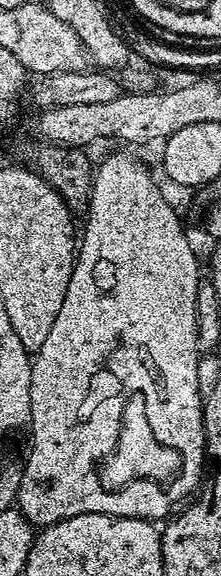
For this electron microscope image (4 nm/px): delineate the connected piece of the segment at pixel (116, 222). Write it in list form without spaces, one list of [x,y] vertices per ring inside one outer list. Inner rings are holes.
[[[113,152],[101,165],[99,163],[96,165],[89,194],[88,216],[89,221],[85,224],[85,237],[83,235],[80,237],[79,247],[76,249],[76,260],[67,284],[66,297],[63,298],[63,304],[59,309],[59,314],[55,317],[54,326],[52,326],[47,340],[31,360],[33,373],[31,374],[31,406],[29,407],[27,432],[33,435],[33,445],[29,448],[29,457],[24,457],[23,460],[16,507],[29,519],[30,524],[38,529],[71,518],[80,512],[106,512],[109,516],[126,516],[154,522],[164,521],[174,511],[173,503],[176,500],[184,501],[190,494],[196,493],[205,470],[205,435],[203,434],[203,410],[201,409],[203,397],[199,392],[196,377],[199,353],[197,351],[197,315],[195,314],[197,287],[203,282],[203,276],[201,276],[200,266],[197,265],[197,256],[193,253],[193,244],[189,241],[189,236],[185,233],[185,228],[181,225],[176,210],[169,205],[168,198],[161,193],[160,186],[153,181],[152,174],[135,157],[128,156],[125,152]],[[132,392],[143,394],[147,422],[151,422],[151,430],[155,434],[155,438],[163,446],[174,448],[178,454],[179,471],[175,476],[177,484],[170,483],[169,492],[164,492],[161,489],[164,487],[156,480],[133,480],[128,487],[121,487],[116,491],[109,491],[101,484],[98,472],[99,462],[105,460],[116,446],[127,393]]]

